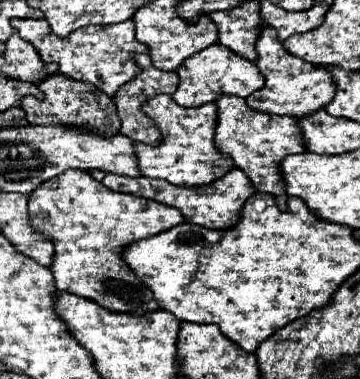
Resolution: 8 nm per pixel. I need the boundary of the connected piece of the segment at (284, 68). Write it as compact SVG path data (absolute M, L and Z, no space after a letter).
M272 27L262 29L262 35L256 43L256 51L258 51L256 65L264 73L266 85L260 91L256 91L252 97L246 97L252 109L302 119L316 113L318 109L324 109L324 105L334 99L336 83L332 73L326 67L304 63L302 59L296 59L294 55L290 55L278 41L276 31L272 31Z

